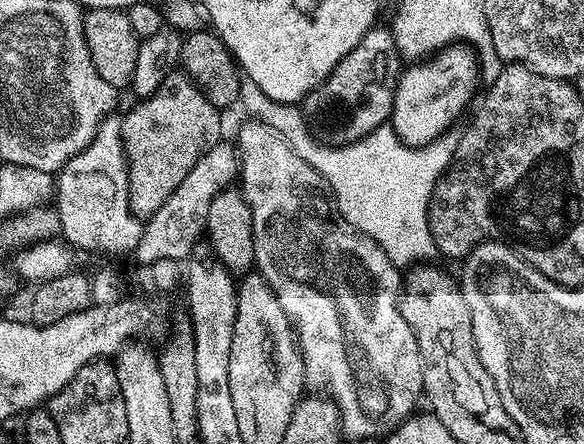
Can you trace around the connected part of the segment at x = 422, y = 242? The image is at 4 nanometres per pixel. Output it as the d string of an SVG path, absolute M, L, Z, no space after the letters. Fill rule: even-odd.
M245 80L241 84L239 104L249 118L259 119L260 122L278 129L278 133L282 133L290 149L294 149L294 153L298 153L298 157L302 157L306 165L310 165L326 180L328 190L342 218L350 225L354 225L354 229L358 229L376 242L397 269L408 269L413 265L423 264L431 255L437 254L436 242L432 239L428 224L428 206L432 204L432 194L437 183L444 178L444 172L448 170L458 149L461 137L459 130L449 129L425 147L407 147L391 126L385 125L374 129L358 141L334 147L320 142L312 134L312 130L308 127L308 120L304 118L299 106L278 103L266 97L266 93L262 93L262 89L258 89L253 82Z

